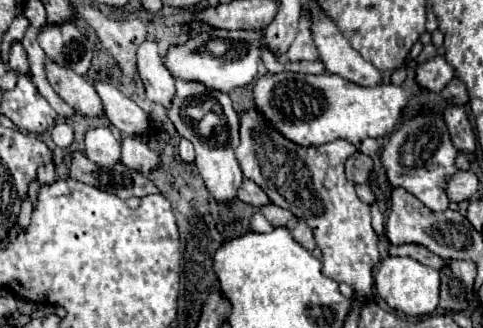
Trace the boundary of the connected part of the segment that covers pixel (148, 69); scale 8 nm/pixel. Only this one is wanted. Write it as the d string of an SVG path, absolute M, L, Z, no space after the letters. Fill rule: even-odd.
M144 40L136 56L138 56L138 76L142 80L146 98L168 108L176 90L170 70L162 64L162 56L158 54L156 42Z

